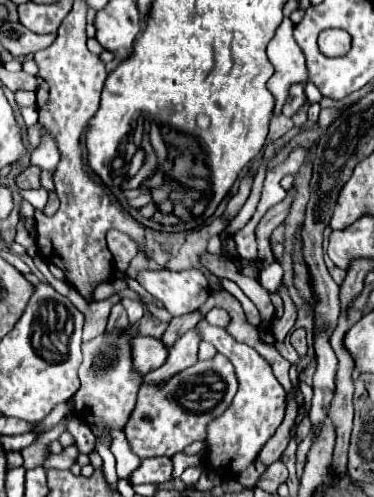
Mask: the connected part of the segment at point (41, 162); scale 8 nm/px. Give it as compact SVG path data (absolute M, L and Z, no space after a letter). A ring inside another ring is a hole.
M43 134L43 140L41 140L41 146L37 150L31 152L29 156L31 164L43 168L43 170L53 170L59 162L59 150L53 142L53 138L49 134Z

